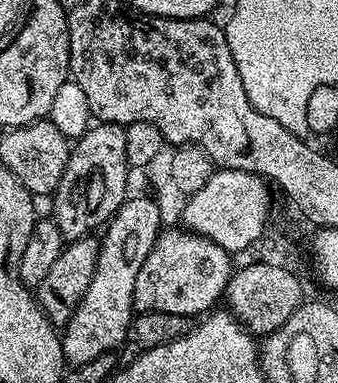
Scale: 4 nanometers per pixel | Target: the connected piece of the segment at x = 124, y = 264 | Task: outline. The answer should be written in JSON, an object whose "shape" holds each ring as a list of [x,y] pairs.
{"shape":[[[145,196],[127,199],[118,208],[118,212],[106,223],[100,238],[98,264],[94,276],[90,280],[90,288],[82,296],[74,316],[62,330],[64,357],[69,363],[81,366],[103,354],[111,354],[129,337],[134,317],[134,280],[138,280],[138,268],[146,264],[146,256],[150,256],[150,248],[154,248],[156,237],[160,234],[162,225],[159,216],[159,204],[155,197]]]}

